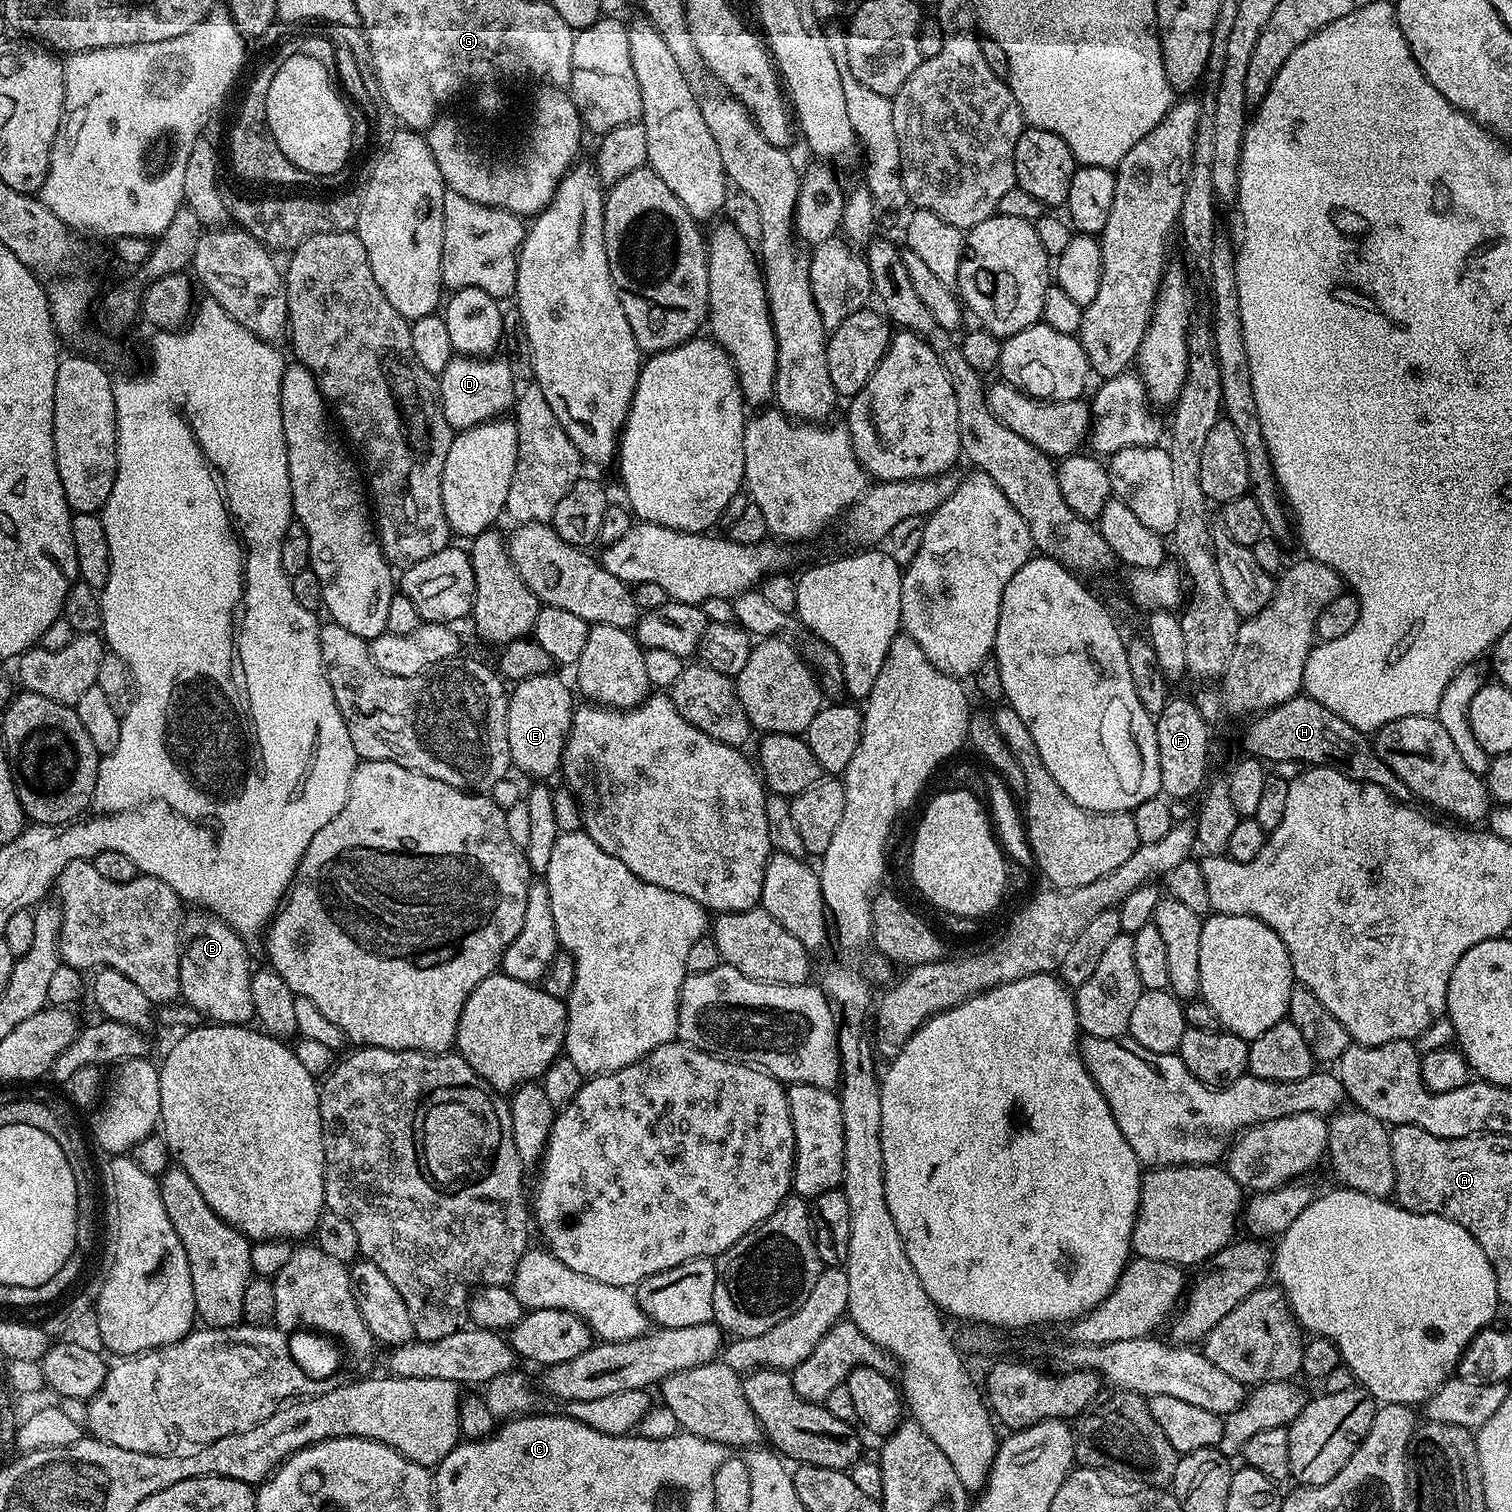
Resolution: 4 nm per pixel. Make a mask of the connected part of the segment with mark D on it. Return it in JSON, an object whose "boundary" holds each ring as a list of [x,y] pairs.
{"boundary":[[[463,354],[452,358],[438,375],[438,399],[440,409],[453,430],[477,428],[479,424],[495,421],[514,404],[512,368],[504,360],[473,358]]]}

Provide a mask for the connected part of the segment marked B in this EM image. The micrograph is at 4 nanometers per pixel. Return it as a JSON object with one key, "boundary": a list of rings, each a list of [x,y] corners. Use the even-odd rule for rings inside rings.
{"boundary":[[[192,910],[182,920],[180,946],[180,996],[183,1003],[217,1024],[244,1026],[255,1017],[250,994],[253,969],[248,968],[249,945],[218,916]]]}

